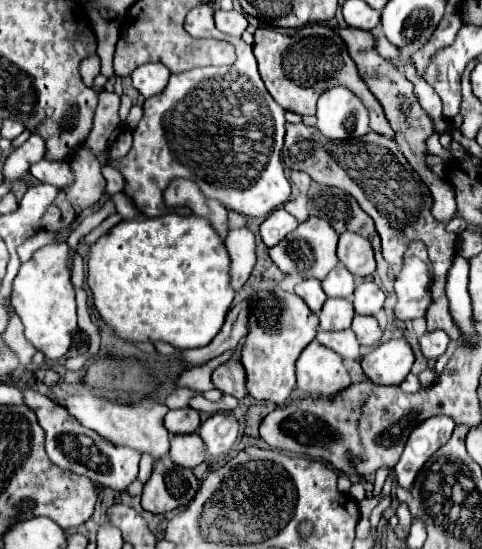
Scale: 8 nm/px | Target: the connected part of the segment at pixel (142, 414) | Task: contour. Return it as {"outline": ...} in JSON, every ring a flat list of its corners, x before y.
{"outline":[[85,393,85,395,67,397,65,407,81,425,97,431,101,437,105,437,115,445,127,445,137,449,139,453,149,453,155,461,169,453,169,431,163,427,163,417,169,409,163,403,145,397,145,401,139,401,135,405,123,405,117,401]]}

